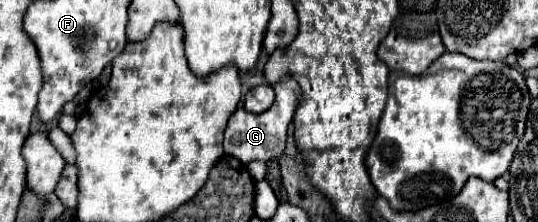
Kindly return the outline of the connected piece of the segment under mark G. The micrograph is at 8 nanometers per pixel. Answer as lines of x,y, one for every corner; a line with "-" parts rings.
285,77
285,81
275,83
275,103
271,105
271,109
267,109
261,115
251,115
245,109
237,109
225,129
225,153
243,161
243,163
251,163
251,161
269,161
269,159
277,159
283,155
285,151
285,141
287,141
287,127
293,119
293,113
297,109
299,103
299,85
291,79

